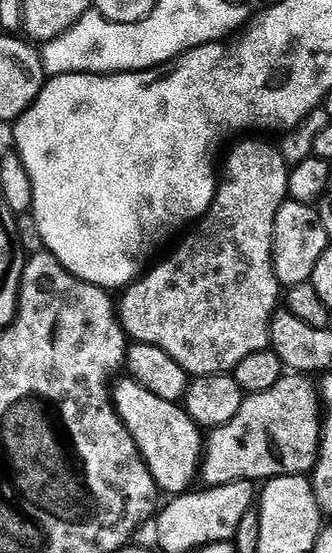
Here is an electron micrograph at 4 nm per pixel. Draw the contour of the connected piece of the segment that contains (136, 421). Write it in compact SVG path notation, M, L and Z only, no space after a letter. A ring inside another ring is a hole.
M122 380L113 385L115 410L125 423L129 435L133 435L155 484L167 495L188 492L192 488L191 480L196 480L205 447L205 437L200 426L195 424L182 404L157 399L153 391L145 391L145 387L136 381Z

